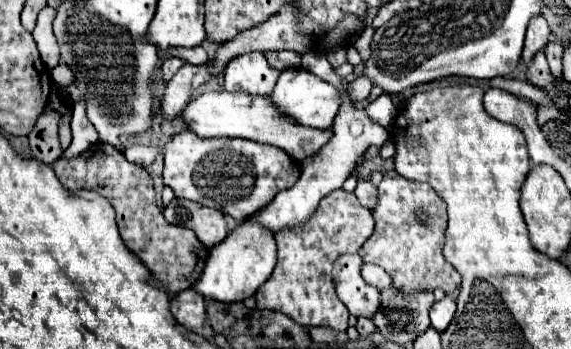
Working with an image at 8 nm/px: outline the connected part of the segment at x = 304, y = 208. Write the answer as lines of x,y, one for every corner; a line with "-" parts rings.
321,51
305,53
303,55
303,67
307,71
319,75
327,83
333,83
333,87
337,87
343,93
343,105
341,105
341,109
339,109
339,113
335,117
335,123
333,123
333,137
329,139
329,143
325,147
321,147
321,151
317,155
313,155
309,159
303,159
301,177
297,179
297,183
291,189
285,189
281,193
277,193
277,199
273,199
273,203
269,203
269,207
263,207
253,217
261,225
271,229
273,233
281,231
285,227
293,227
293,225
303,223
305,219
309,219
313,215
313,211
317,209
319,201
325,195
329,195
329,191
339,189
345,183
345,179
355,171
359,157
365,155
369,147
381,147
385,143
385,127
371,121
365,111
359,111
353,105
349,105
347,89
341,85
341,79
333,73
333,67
329,65
327,57

